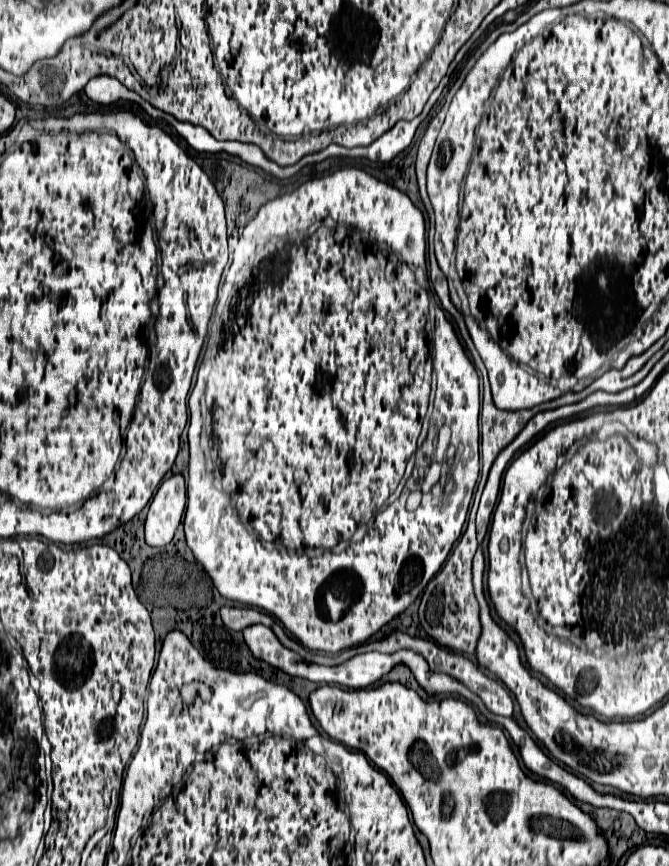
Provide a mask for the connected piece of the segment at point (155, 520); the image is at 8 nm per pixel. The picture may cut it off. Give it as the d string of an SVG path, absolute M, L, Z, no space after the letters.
M182 474L164 480L150 504L146 518L146 542L150 546L166 546L186 508L186 482Z

